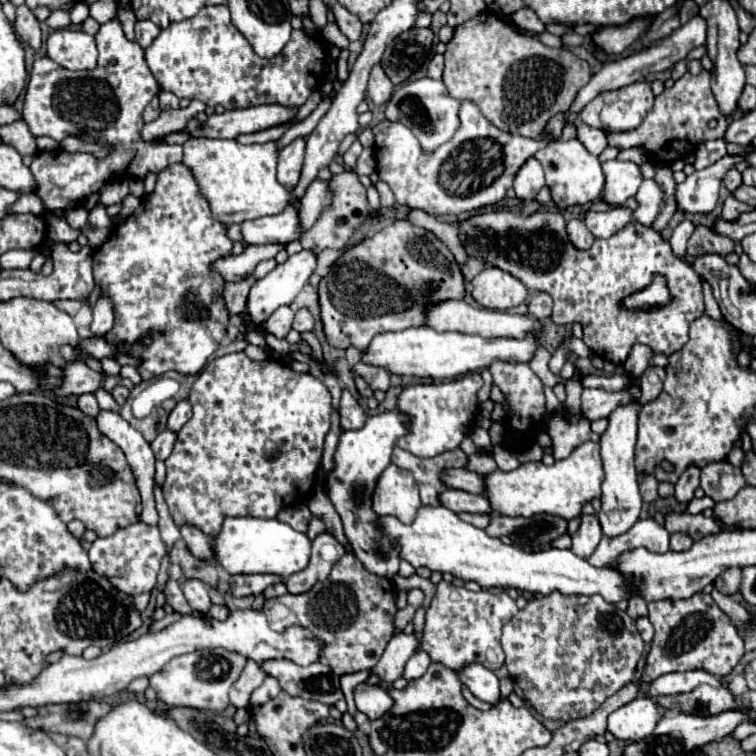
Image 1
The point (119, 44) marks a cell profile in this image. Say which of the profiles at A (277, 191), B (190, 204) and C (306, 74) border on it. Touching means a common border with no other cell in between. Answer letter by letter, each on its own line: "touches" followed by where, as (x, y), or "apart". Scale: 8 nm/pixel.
A: touches (182, 153)
B: touches (167, 167)
C: touches (151, 71)

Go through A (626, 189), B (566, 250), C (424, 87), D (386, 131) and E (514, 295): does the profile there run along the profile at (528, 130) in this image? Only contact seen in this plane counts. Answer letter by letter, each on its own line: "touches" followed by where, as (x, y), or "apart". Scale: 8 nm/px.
A: apart
B: apart
C: touches (447, 91)
D: touches (498, 127)
E: apart

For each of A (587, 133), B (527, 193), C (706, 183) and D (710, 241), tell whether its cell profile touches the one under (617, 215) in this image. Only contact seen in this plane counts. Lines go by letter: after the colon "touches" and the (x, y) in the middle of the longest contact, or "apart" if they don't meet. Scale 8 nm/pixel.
A: apart
B: apart
C: apart
D: apart

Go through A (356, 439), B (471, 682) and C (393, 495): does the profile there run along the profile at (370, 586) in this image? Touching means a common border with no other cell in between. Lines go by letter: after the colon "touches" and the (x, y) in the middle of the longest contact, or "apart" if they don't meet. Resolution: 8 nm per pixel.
A: touches (367, 569)
B: apart
C: apart

